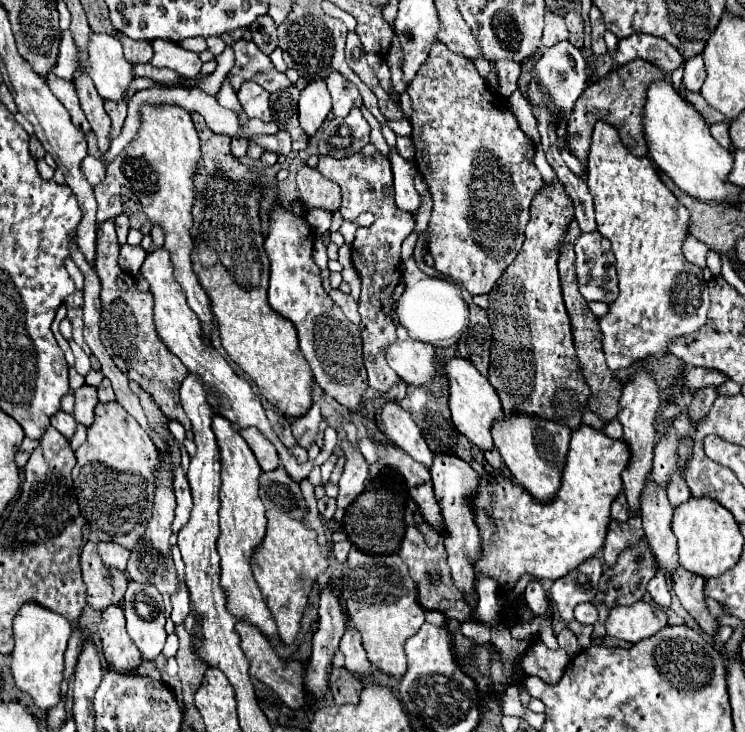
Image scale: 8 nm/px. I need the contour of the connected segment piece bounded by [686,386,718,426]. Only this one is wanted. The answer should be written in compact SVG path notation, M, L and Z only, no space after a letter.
M706 386L706 388L700 388L694 392L692 396L692 402L688 406L688 416L690 416L690 422L696 426L712 408L714 400L718 396L718 388L716 386Z

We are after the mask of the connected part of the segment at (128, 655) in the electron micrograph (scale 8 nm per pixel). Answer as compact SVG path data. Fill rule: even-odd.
M108 606L102 612L98 632L102 640L102 654L110 666L108 670L134 674L136 668L142 664L142 656L126 632L124 612L120 606Z

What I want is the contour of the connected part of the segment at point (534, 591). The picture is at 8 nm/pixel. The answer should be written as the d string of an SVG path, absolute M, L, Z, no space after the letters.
M530 582L526 588L526 606L532 610L534 616L544 616L548 612L548 596L540 582Z

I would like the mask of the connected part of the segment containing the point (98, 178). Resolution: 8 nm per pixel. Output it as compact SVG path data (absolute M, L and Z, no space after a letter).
M86 156L86 158L82 160L80 168L82 168L82 174L86 176L86 180L88 180L92 186L100 184L100 182L104 180L104 176L106 176L106 166L104 166L104 162L98 160L98 158L94 158L94 156Z

